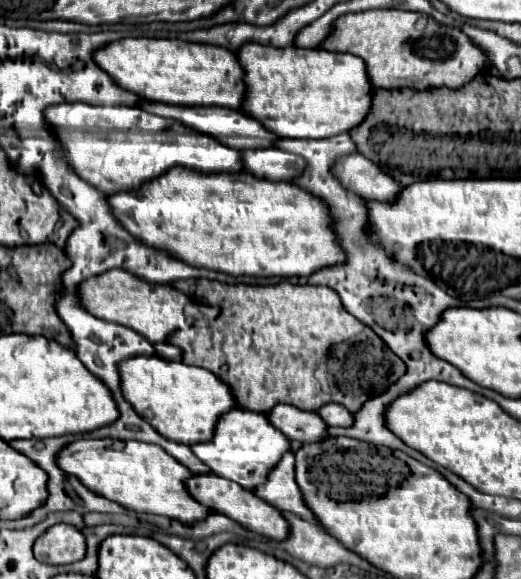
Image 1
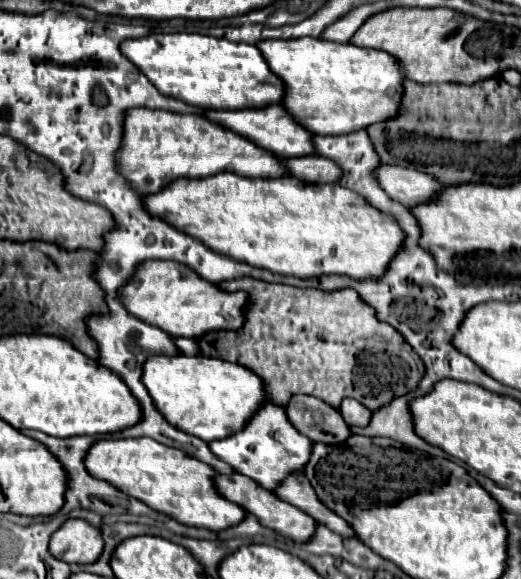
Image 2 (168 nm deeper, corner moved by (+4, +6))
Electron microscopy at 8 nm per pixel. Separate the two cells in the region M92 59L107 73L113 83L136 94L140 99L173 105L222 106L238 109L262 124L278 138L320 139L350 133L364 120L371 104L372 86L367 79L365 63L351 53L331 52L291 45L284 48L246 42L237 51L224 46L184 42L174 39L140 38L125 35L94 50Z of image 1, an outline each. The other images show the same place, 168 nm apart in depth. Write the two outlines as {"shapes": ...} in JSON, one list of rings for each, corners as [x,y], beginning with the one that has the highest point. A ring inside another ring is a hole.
{"shapes":[[[[125,35],[94,50],[92,59],[113,83],[140,99],[173,105],[222,106],[238,109],[244,98],[243,69],[236,51],[224,46],[174,39]]],[[[246,42],[236,51],[243,69],[244,98],[240,108],[243,114],[257,120],[263,128],[278,138],[320,139],[350,133],[364,120],[371,104],[372,86],[367,79],[365,63],[351,53],[331,52],[291,45],[284,48]]]]}

